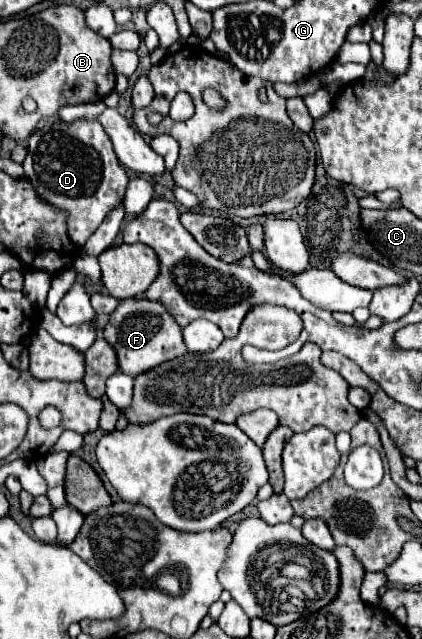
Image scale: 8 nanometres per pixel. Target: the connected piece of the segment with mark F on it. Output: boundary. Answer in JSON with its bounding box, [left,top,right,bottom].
[104,299,188,377]

